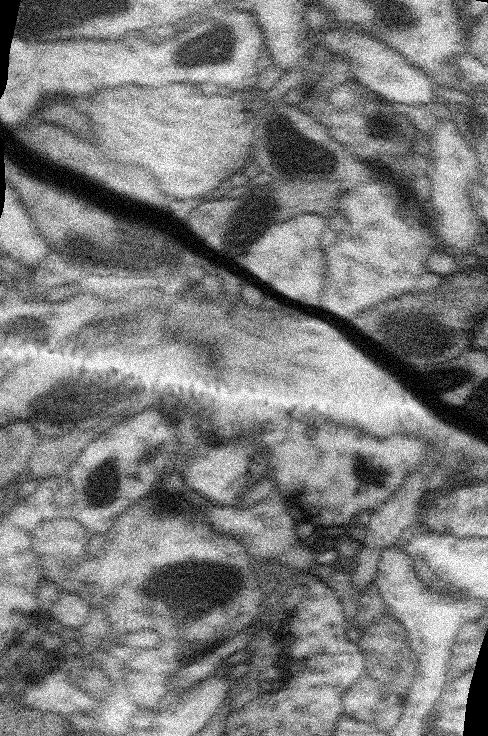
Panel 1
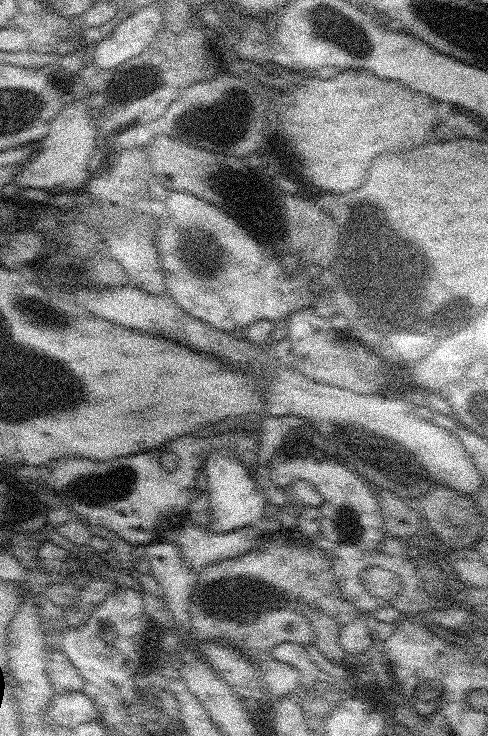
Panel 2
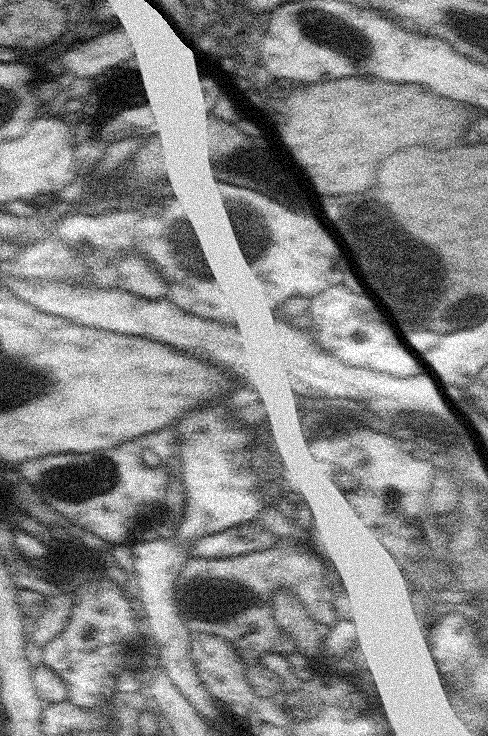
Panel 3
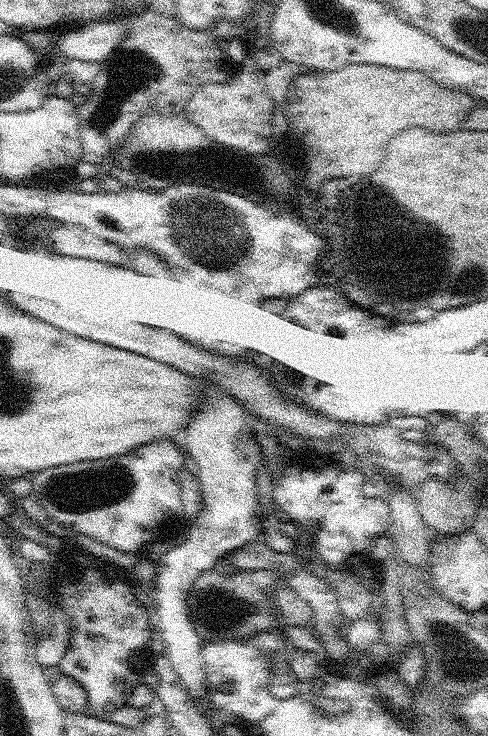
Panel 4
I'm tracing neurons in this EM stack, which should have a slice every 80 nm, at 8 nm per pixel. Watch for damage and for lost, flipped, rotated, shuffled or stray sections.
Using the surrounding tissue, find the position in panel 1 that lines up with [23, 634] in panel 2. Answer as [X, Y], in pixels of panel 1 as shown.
[400, 661]

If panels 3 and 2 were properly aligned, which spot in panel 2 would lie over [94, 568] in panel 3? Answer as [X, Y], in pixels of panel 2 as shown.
[111, 568]

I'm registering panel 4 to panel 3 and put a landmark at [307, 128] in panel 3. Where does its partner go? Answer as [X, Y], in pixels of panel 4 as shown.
[317, 110]

